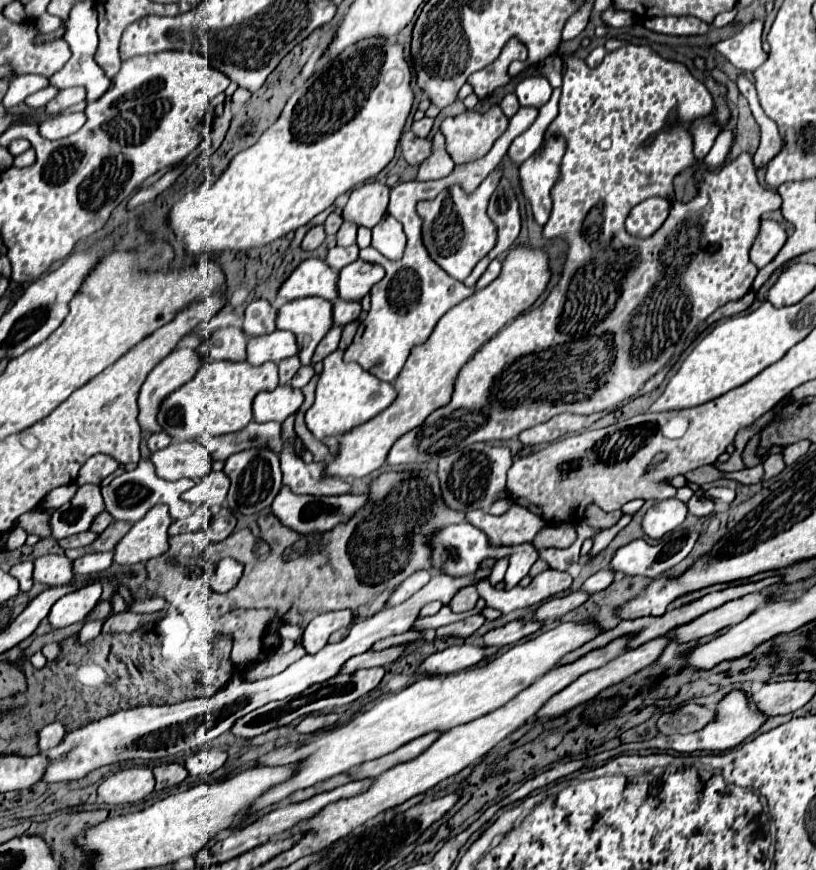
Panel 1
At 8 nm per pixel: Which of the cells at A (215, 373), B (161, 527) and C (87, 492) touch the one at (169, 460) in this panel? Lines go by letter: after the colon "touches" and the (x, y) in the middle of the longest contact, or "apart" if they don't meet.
A: touches (184, 440)
B: apart
C: apart

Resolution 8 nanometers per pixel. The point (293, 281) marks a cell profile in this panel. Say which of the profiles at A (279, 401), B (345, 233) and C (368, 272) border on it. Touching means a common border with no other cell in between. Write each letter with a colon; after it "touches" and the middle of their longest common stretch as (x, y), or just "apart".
A: apart
B: apart
C: touches (336, 285)

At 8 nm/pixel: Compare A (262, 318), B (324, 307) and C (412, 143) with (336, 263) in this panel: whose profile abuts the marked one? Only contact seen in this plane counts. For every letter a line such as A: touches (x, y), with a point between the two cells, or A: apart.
A: apart
B: apart
C: apart

